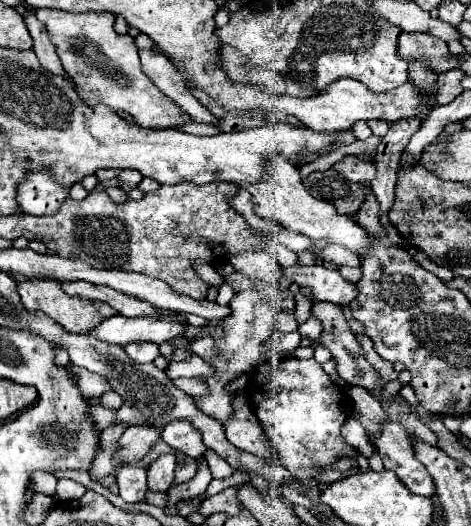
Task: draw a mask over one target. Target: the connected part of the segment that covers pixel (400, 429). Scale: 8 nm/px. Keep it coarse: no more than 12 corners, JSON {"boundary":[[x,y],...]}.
{"boundary":[[384,422],[372,444],[414,494],[434,494],[404,426]]}

